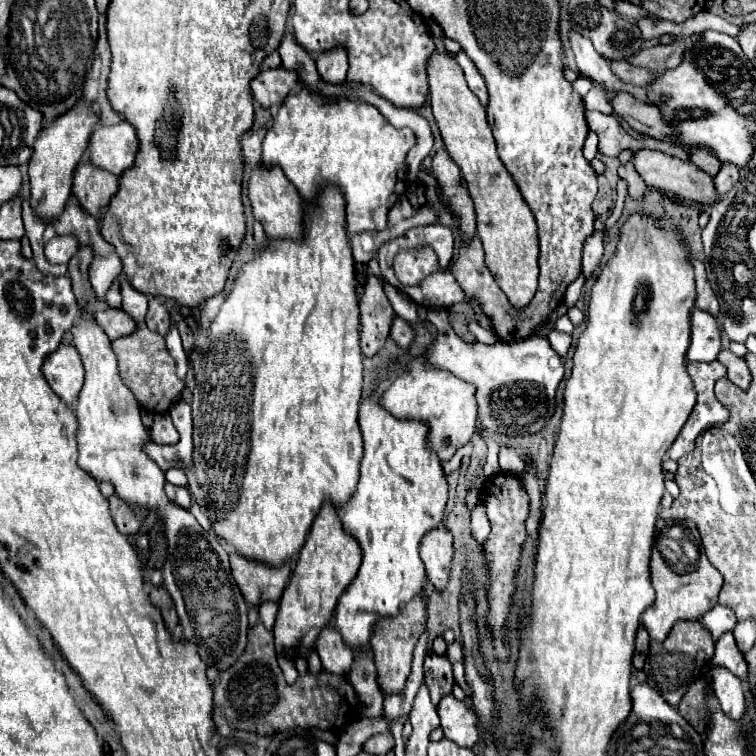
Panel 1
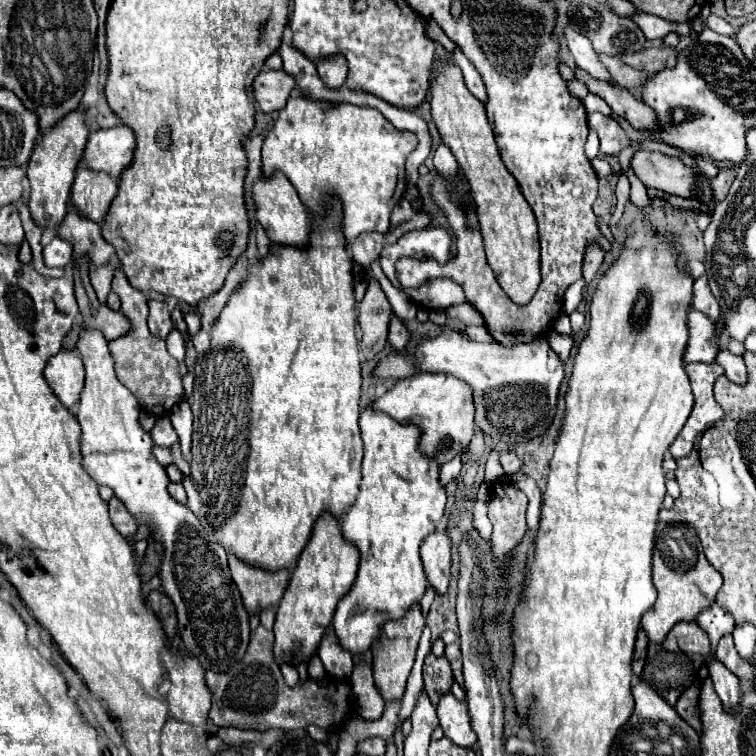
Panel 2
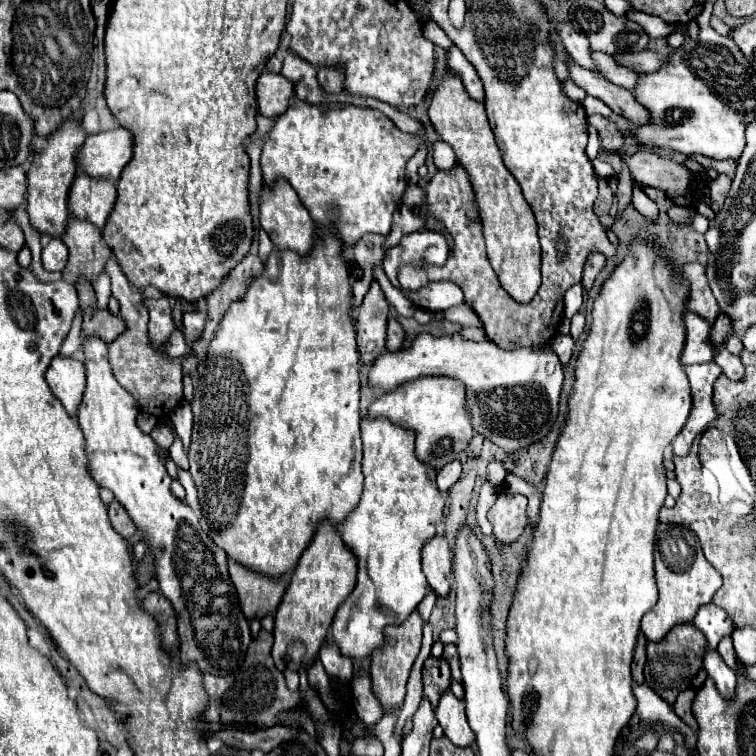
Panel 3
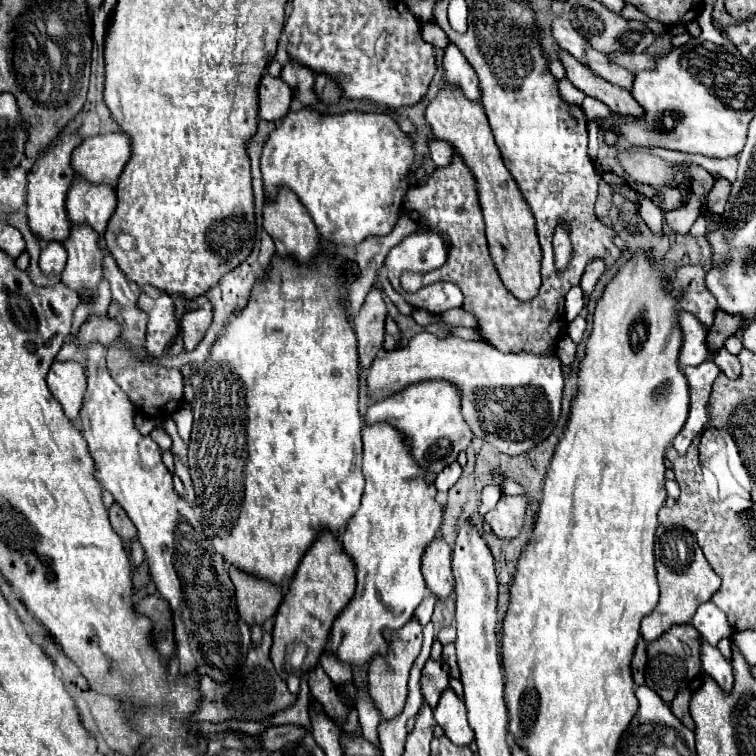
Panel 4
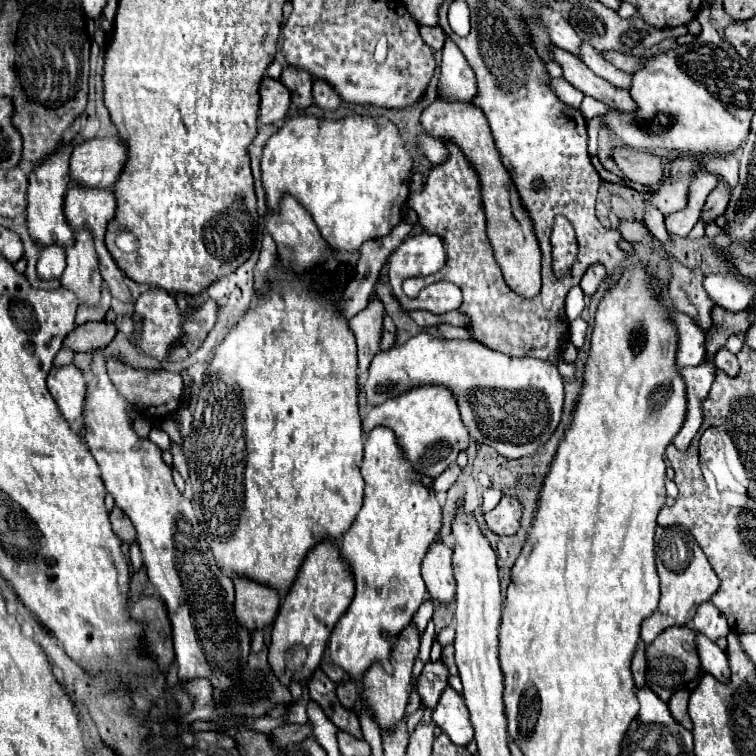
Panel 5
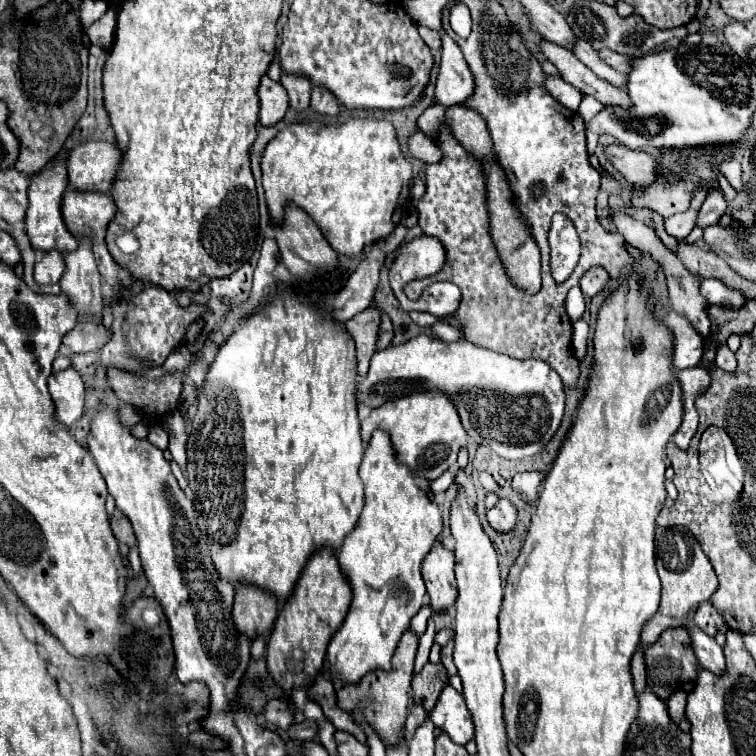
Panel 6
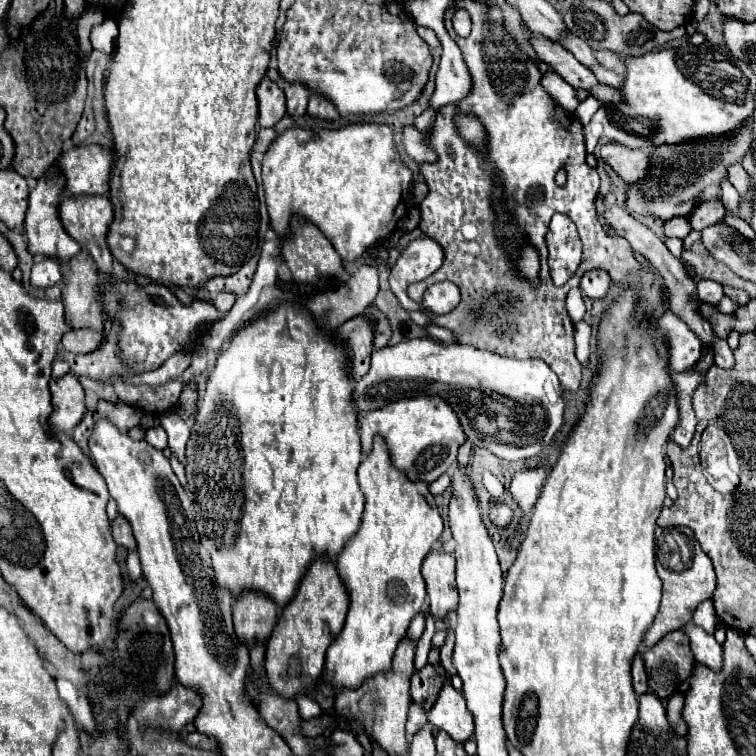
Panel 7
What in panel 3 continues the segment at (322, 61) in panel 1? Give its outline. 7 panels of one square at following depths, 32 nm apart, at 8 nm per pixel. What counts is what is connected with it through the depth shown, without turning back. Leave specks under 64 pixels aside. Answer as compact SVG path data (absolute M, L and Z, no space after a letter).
M320 68L320 72L318 72L318 84L320 84L320 88L324 92L328 92L328 94L340 94L344 90L342 82L344 82L344 74L340 70Z

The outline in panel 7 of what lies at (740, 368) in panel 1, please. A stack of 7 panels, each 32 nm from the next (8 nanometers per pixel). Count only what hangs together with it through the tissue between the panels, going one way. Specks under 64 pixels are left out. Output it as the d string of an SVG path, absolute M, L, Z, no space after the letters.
M618 204L608 206L608 210L604 212L604 220L606 220L606 224L608 224L618 236L626 238L626 240L632 244L632 250L634 250L634 252L638 252L642 258L650 260L650 264L662 274L664 284L666 284L666 288L670 290L670 310L676 312L676 316L680 316L680 320L682 320L682 318L686 320L688 328L692 328L692 330L696 332L696 336L700 338L700 342L702 342L704 346L708 346L708 348L714 350L714 364L720 366L720 368L732 368L732 366L734 366L732 350L730 350L730 346L726 344L726 340L718 340L718 338L716 338L716 334L712 332L710 324L698 314L698 304L700 304L700 300L698 300L698 294L696 294L696 282L686 276L684 266L680 264L680 260L676 260L676 258L668 252L666 244L664 244L650 228L646 228L646 226L640 224L636 218L632 218L624 206L618 206Z

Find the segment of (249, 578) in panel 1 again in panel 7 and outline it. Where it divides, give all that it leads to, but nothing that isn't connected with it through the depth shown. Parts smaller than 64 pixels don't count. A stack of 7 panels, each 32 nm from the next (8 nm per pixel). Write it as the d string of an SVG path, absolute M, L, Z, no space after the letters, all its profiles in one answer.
M244 592L234 604L234 632L242 644L266 644L278 620L272 600L256 592Z

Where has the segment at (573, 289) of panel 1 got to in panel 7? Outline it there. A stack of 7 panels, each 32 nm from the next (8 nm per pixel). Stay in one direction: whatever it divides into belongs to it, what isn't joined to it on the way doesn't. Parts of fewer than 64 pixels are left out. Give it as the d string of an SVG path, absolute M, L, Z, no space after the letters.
M570 290L568 298L566 298L566 310L572 318L572 322L580 322L586 314L586 306L584 306L584 298L582 298L582 290Z

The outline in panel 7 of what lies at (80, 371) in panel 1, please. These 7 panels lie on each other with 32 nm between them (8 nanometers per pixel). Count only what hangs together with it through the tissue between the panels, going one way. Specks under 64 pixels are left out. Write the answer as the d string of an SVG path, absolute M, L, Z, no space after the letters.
M68 372L60 380L50 380L50 392L54 408L54 412L50 414L50 430L70 434L86 414L84 390L76 376Z

